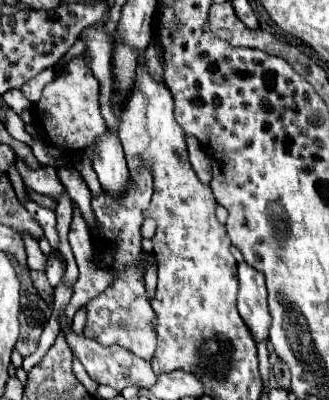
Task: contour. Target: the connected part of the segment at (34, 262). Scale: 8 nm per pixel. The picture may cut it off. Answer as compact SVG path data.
M22 236L24 244L26 244L26 252L28 252L28 266L30 270L36 272L46 272L46 256L42 254L38 242L34 242L30 236Z

